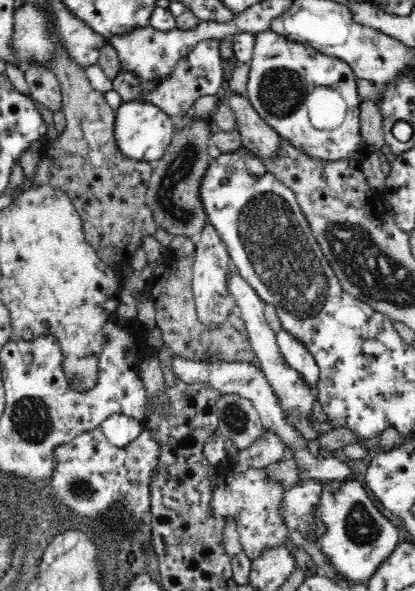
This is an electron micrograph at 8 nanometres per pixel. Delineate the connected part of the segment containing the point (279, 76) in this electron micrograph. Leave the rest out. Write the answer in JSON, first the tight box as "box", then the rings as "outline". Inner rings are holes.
{"box":[246,32,370,161],"outline":[[[276,32],[256,34],[253,55],[249,59],[246,97],[252,107],[269,123],[293,149],[321,160],[362,161],[370,148],[361,131],[361,98],[355,71],[346,59],[326,55],[315,47],[292,42]],[[318,85],[328,85],[340,93],[343,102],[342,121],[335,129],[316,129],[310,121],[306,101]]]}

